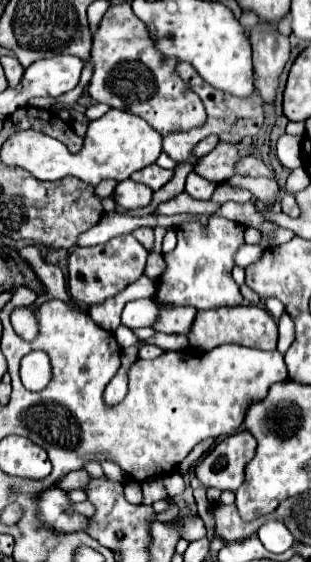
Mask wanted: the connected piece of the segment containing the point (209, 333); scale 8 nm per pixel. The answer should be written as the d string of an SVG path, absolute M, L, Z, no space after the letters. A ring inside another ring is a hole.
M231 306L215 310L199 310L190 332L186 335L191 347L202 352L208 352L223 342L259 348L259 350L275 350L277 348L277 324L269 316L267 310L259 306Z

